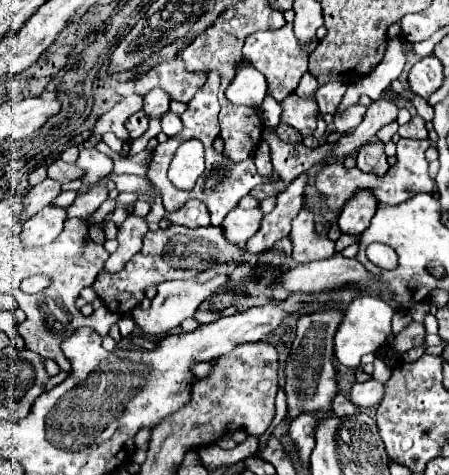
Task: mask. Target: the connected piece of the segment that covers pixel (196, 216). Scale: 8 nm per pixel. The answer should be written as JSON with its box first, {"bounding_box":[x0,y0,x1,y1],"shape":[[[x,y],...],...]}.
{"bounding_box":[164,200,210,228],"shape":[[[188,200],[182,208],[178,208],[174,212],[164,212],[164,218],[170,220],[172,224],[186,226],[186,228],[210,226],[210,214],[200,200]]]}

